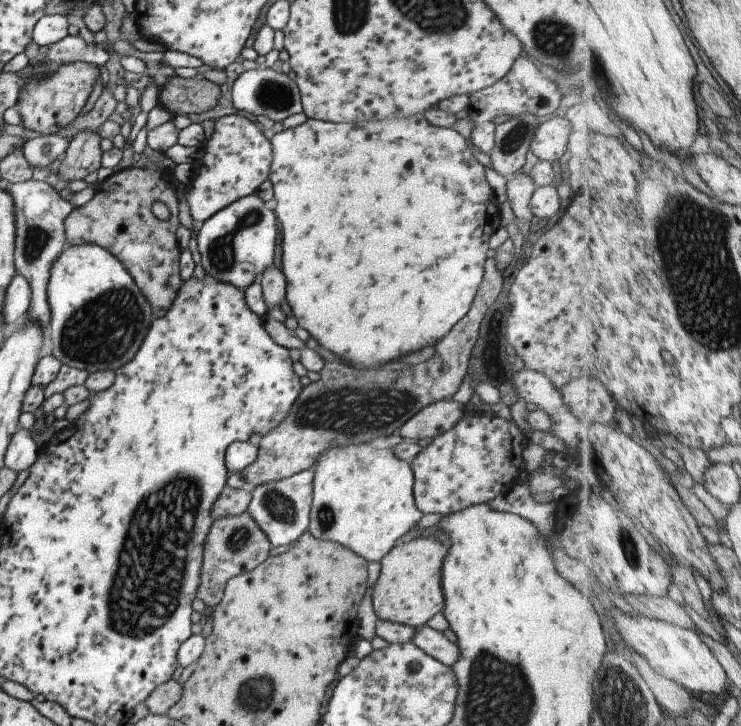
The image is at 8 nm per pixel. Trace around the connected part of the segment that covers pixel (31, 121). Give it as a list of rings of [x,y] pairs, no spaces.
[[[79,61],[61,64],[53,74],[45,74],[41,79],[29,78],[27,75],[19,85],[17,102],[14,105],[21,118],[21,126],[43,135],[55,134],[81,112],[97,78],[99,68],[96,65]]]

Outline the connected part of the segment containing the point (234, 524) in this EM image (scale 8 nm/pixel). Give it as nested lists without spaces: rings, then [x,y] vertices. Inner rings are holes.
[[[247,510],[237,515],[227,515],[214,519],[203,542],[201,550],[201,566],[199,570],[199,586],[195,590],[195,598],[199,598],[204,606],[211,610],[220,600],[225,583],[232,577],[253,570],[269,556],[270,544],[257,524],[253,522]]]

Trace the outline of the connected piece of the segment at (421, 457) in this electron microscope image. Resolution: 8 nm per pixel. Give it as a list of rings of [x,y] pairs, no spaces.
[[[467,413],[443,434],[433,438],[411,460],[412,495],[417,510],[423,513],[453,514],[477,502],[489,502],[495,496],[509,492],[523,476],[521,451],[526,445],[524,434],[502,417]]]

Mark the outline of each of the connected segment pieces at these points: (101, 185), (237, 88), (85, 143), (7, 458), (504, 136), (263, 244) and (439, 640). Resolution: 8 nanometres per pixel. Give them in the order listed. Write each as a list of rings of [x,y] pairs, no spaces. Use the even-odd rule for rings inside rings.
[[[147,160],[145,167],[129,166],[119,169],[98,182],[93,196],[85,204],[74,207],[63,222],[66,244],[69,246],[81,244],[93,244],[110,252],[124,266],[134,283],[143,294],[143,298],[149,302],[151,314],[156,318],[163,318],[166,310],[169,310],[173,296],[179,288],[179,252],[175,230],[179,226],[177,222],[178,199],[173,190],[169,188],[172,181],[171,172],[159,169],[153,162]],[[154,201],[165,204],[169,210],[167,220],[159,220],[151,213],[151,205]]]
[[[259,66],[256,69],[249,69],[241,72],[231,87],[231,102],[236,110],[255,117],[263,116],[272,122],[279,122],[291,114],[302,112],[300,94],[294,80],[287,77],[280,70]]]
[[[84,129],[68,141],[63,158],[54,166],[56,176],[60,180],[83,180],[100,166],[99,135],[95,130]]]
[[[17,427],[3,454],[4,467],[7,470],[13,470],[15,474],[26,470],[37,460],[39,448],[33,442],[33,438],[29,434],[30,430]]]
[[[521,114],[494,126],[493,148],[487,156],[497,174],[506,179],[521,170],[529,142],[542,120],[531,114]]]
[[[249,194],[237,198],[205,219],[197,231],[195,242],[200,264],[206,274],[217,278],[217,282],[225,282],[237,286],[237,290],[244,290],[256,280],[257,274],[261,274],[273,262],[277,246],[276,218],[263,200],[256,194]]]
[[[427,624],[413,627],[415,634],[413,638],[409,640],[409,643],[413,643],[413,646],[417,646],[419,650],[424,650],[425,654],[431,655],[437,659],[437,662],[445,664],[445,666],[453,666],[455,660],[459,658],[459,650],[455,643],[450,642],[439,631],[431,629]]]

